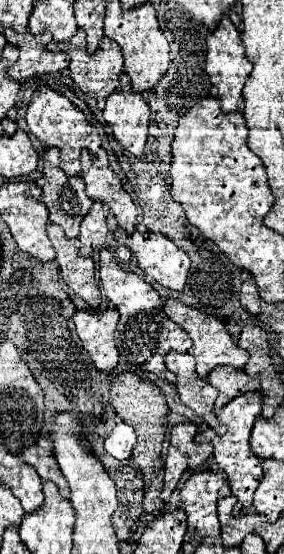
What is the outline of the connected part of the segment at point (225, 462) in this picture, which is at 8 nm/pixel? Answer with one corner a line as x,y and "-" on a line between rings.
246,393
246,395
240,395
238,399
232,399
218,415
218,421
226,425
226,433
220,435
214,432
213,429
208,428
204,432
199,432
194,438
195,443
203,444
209,443
214,447
214,459
218,463
218,467
226,473
228,477
228,485
232,489
232,495
246,507
250,509
252,507
252,495
258,487
258,483
262,481
262,467
260,467
260,459
250,451
248,447
248,439
250,439
250,433
252,433
252,425
256,421
256,417
260,415
260,403
262,403
262,397
260,393

